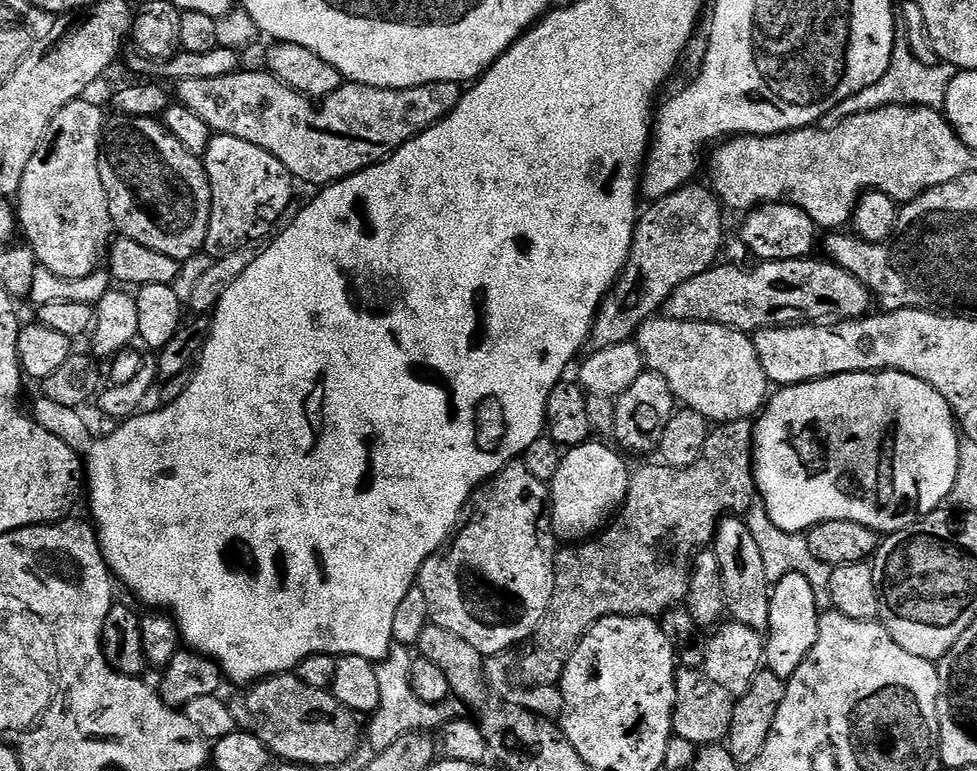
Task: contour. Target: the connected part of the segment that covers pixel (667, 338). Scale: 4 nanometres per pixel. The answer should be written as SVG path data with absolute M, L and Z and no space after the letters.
M657 314L637 330L634 343L643 353L645 365L666 378L677 401L701 412L710 422L755 417L769 399L770 381L760 361L760 349L747 332Z

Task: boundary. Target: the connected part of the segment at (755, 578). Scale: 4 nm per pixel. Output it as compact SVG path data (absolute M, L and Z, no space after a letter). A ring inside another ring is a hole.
M736 514L724 517L716 528L714 550L718 554L718 563L722 566L722 590L727 615L735 623L750 626L750 630L767 633L772 588L767 580L761 547L750 532L747 519Z

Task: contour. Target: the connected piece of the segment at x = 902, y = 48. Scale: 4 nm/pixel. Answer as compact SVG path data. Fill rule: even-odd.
M904 18L897 19L896 41L886 74L882 74L882 78L878 78L878 82L874 82L874 86L866 86L866 90L846 98L846 102L834 106L834 110L827 112L818 121L819 127L829 132L834 130L834 126L838 126L846 118L857 116L863 112L873 112L879 108L894 106L895 104L915 104L921 108L943 109L946 94L950 90L950 82L955 78L958 69L953 64L935 63L923 64L916 57L916 52L912 49L911 42L908 41L908 24L904 21Z

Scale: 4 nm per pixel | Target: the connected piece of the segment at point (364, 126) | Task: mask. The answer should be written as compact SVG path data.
M241 70L222 78L186 78L179 81L175 88L175 99L184 104L186 110L194 110L194 114L198 114L198 118L202 118L213 133L242 138L246 142L254 142L254 146L262 146L262 150L274 154L297 181L305 180L315 186L335 184L387 160L406 142L450 115L460 104L462 95L461 85L454 82L434 82L413 88L379 88L345 82L341 88L334 90L334 94L313 102L274 78L267 70Z

